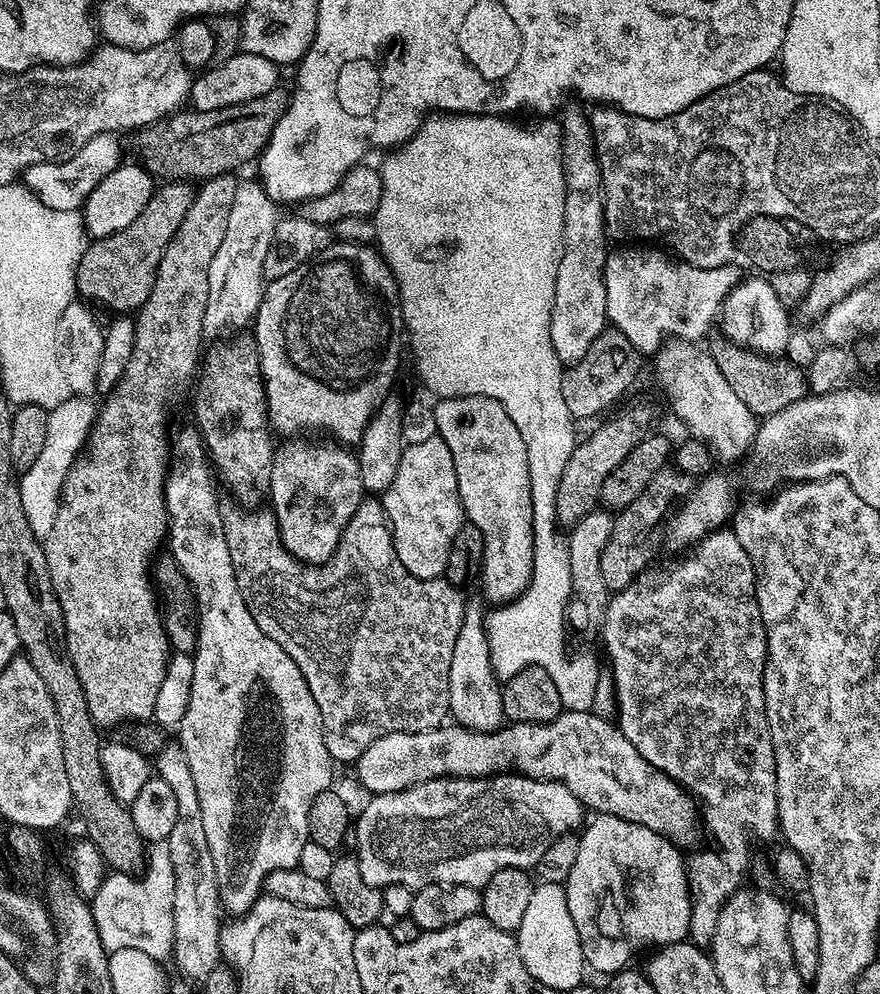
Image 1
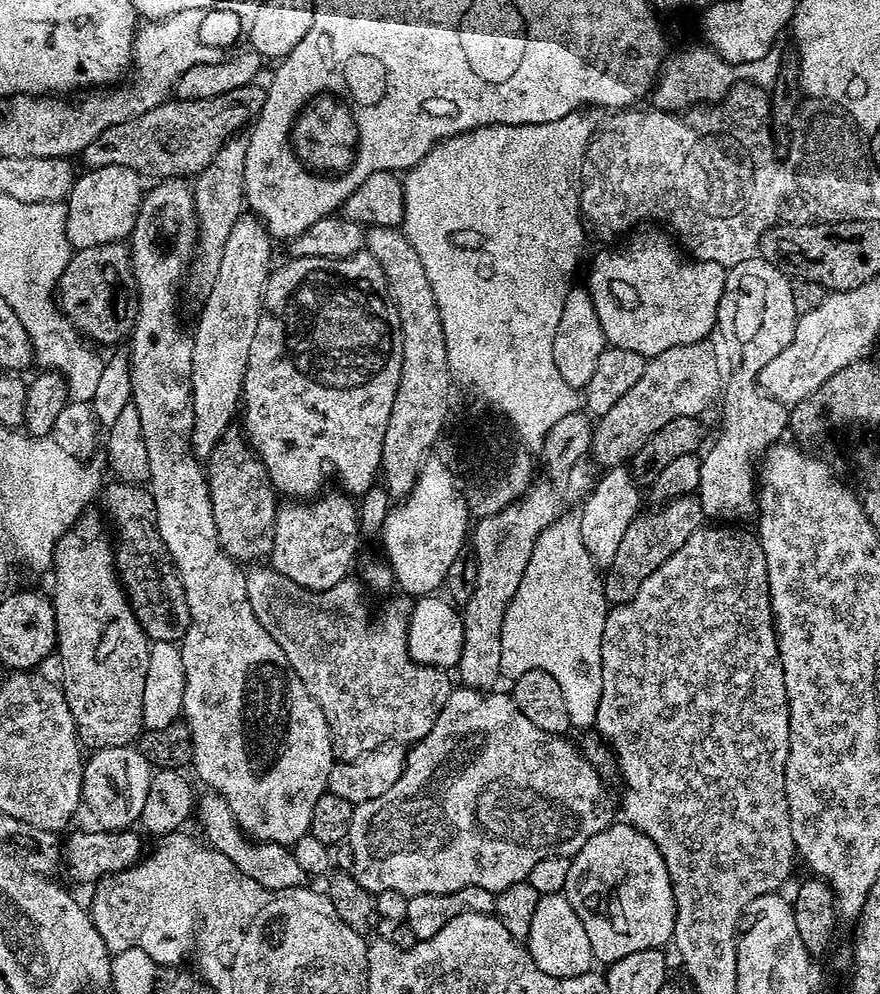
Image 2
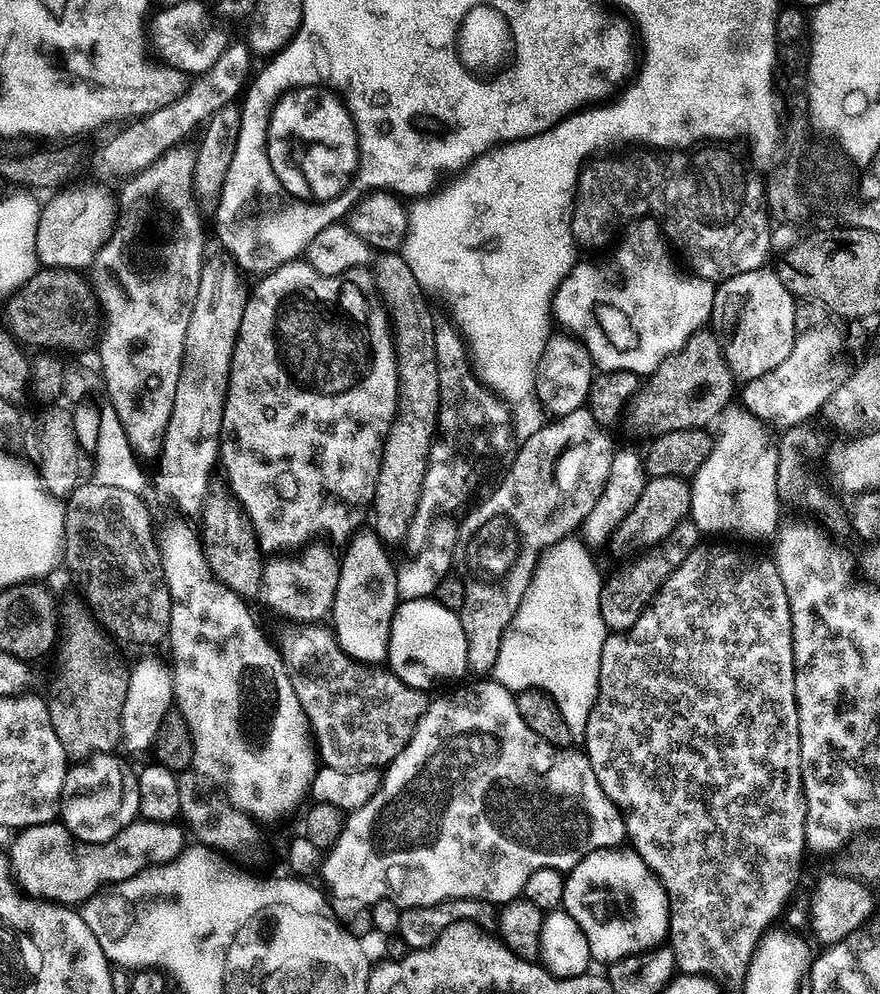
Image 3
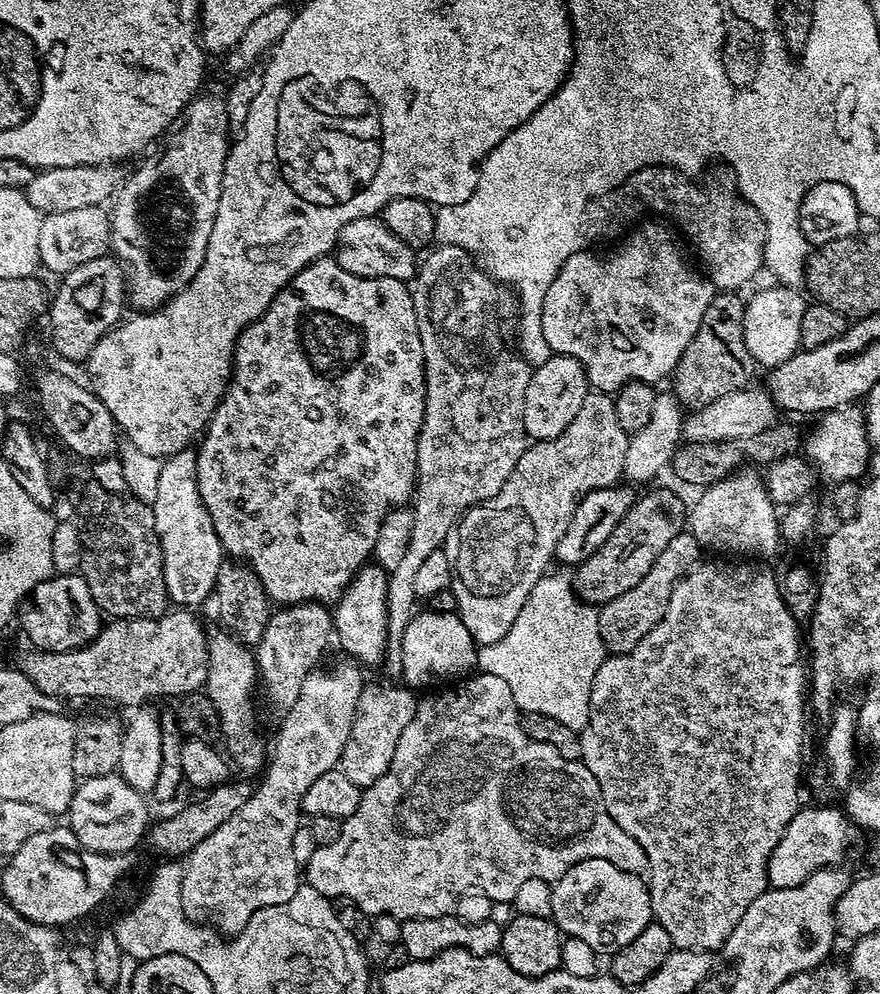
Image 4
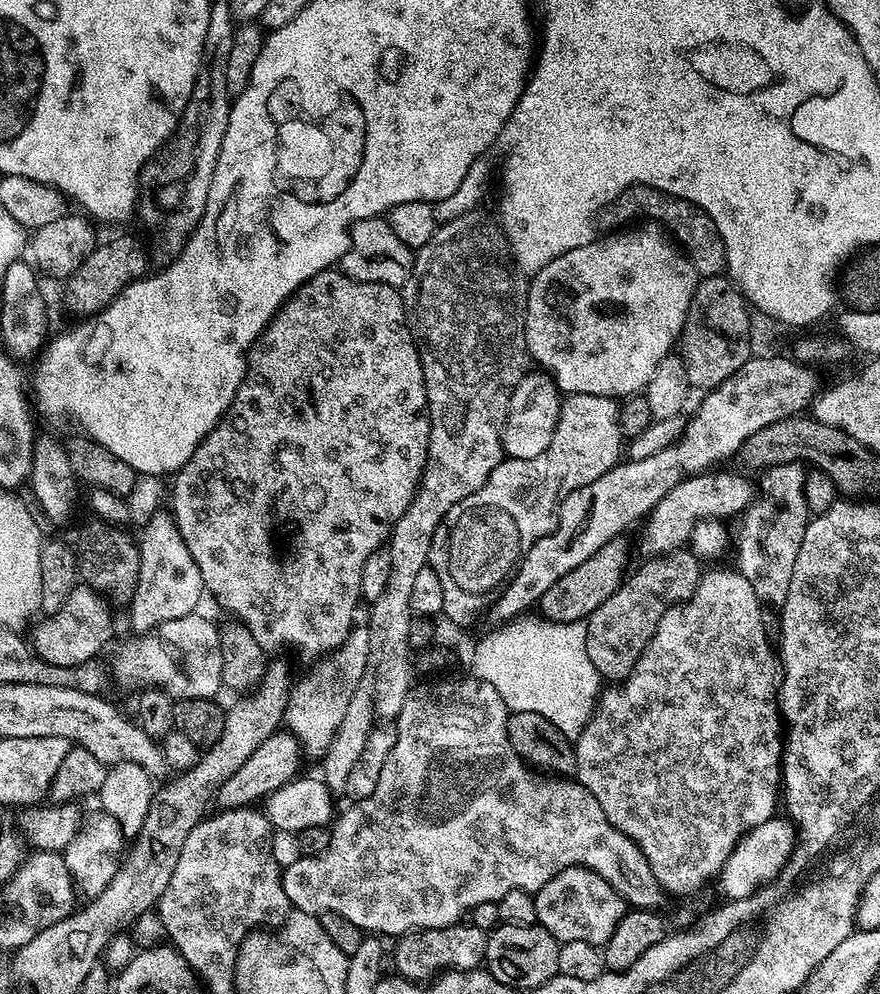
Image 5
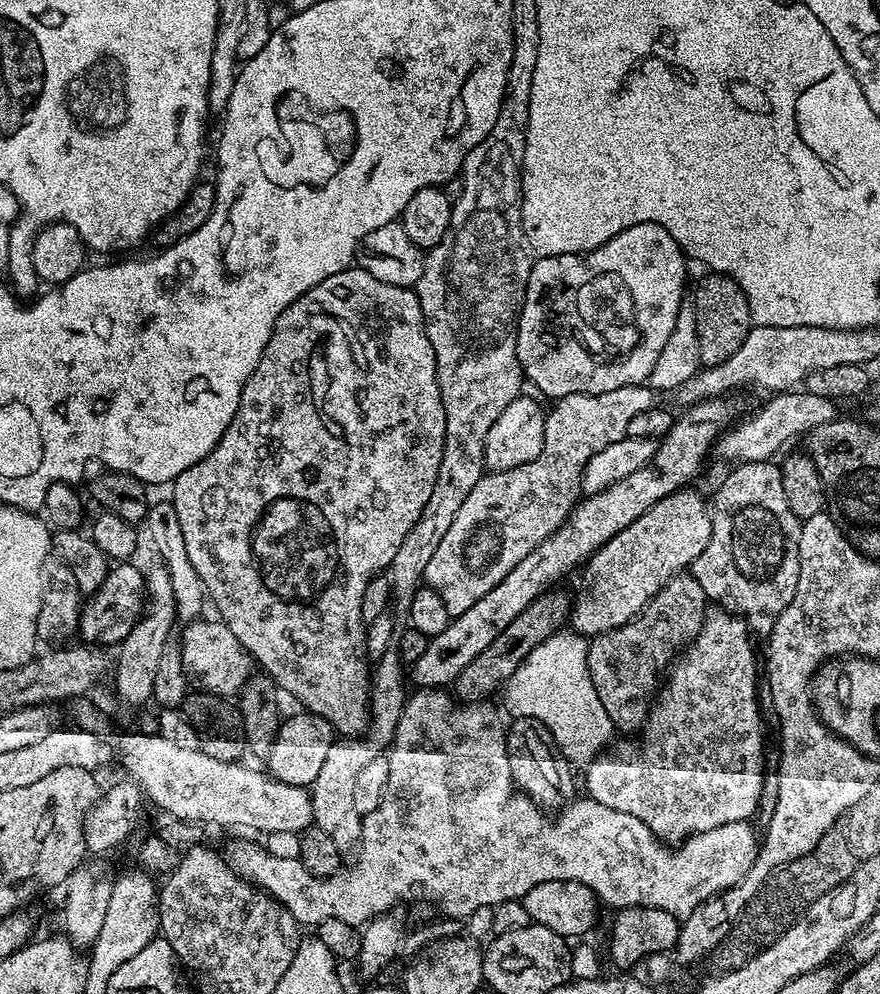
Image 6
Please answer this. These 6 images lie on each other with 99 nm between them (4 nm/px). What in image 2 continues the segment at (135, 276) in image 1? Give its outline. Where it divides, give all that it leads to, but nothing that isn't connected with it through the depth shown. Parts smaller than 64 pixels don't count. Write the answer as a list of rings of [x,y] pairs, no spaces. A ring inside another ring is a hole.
[[[124,242],[97,244],[94,248],[73,251],[68,258],[66,270],[62,270],[58,285],[58,307],[64,319],[76,329],[81,337],[89,336],[100,344],[116,344],[127,337],[133,329],[137,314],[137,294],[133,285],[131,254]]]

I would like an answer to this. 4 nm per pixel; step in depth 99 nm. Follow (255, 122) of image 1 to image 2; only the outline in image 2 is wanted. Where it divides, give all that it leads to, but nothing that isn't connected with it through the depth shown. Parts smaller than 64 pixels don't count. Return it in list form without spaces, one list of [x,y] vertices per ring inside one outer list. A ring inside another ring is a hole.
[[[253,82],[237,90],[227,91],[218,98],[181,100],[172,98],[159,104],[152,110],[144,111],[142,115],[132,116],[126,122],[115,123],[87,144],[80,153],[80,159],[89,168],[101,168],[108,165],[126,166],[134,169],[141,177],[152,177],[152,180],[194,178],[213,161],[217,150],[224,141],[231,139],[240,128],[255,121],[265,105],[267,89]]]

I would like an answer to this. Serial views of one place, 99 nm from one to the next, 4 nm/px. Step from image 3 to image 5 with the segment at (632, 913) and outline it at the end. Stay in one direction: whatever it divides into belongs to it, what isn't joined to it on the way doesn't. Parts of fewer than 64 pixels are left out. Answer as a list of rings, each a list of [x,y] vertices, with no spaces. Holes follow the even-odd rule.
[[[567,868],[546,882],[534,893],[536,919],[561,945],[570,942],[586,942],[603,946],[614,934],[618,922],[626,911],[623,896],[610,886],[602,874],[592,868]]]

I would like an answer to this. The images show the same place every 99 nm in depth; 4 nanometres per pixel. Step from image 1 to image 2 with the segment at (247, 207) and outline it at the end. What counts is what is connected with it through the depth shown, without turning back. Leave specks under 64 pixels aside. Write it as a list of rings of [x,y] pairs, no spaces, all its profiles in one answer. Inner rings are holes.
[[[242,214],[231,227],[222,254],[222,263],[214,286],[205,296],[198,328],[192,332],[194,339],[192,350],[191,390],[193,392],[193,432],[190,437],[193,452],[197,457],[206,458],[214,446],[231,427],[231,420],[238,412],[244,388],[246,362],[249,360],[250,345],[257,333],[263,307],[264,288],[268,282],[272,265],[271,235],[267,227],[252,214]]]

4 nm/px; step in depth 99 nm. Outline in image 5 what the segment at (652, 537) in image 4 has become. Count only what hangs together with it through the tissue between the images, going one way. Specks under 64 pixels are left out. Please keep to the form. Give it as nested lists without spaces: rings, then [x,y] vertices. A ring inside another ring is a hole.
[[[616,537],[602,546],[597,554],[582,564],[576,566],[570,573],[564,574],[558,582],[546,590],[540,599],[539,613],[548,620],[560,621],[563,624],[570,621],[582,622],[592,615],[598,606],[602,606],[623,584],[627,570],[628,544],[625,537]],[[626,570],[626,571],[625,571]]]

